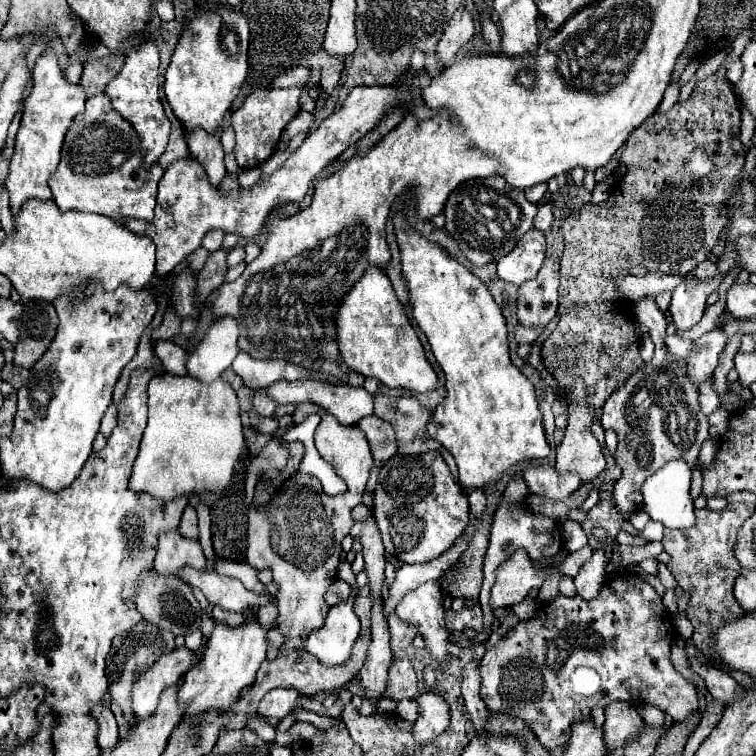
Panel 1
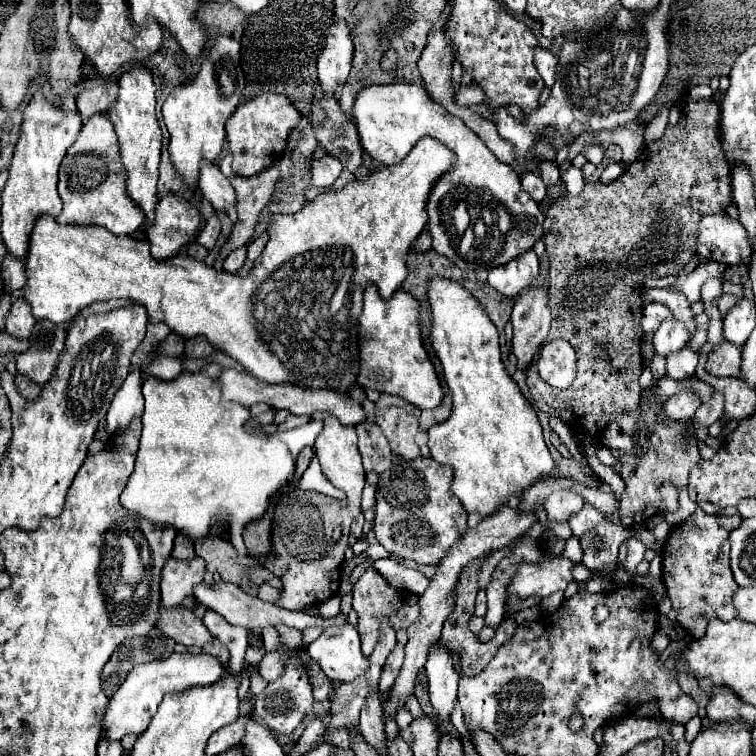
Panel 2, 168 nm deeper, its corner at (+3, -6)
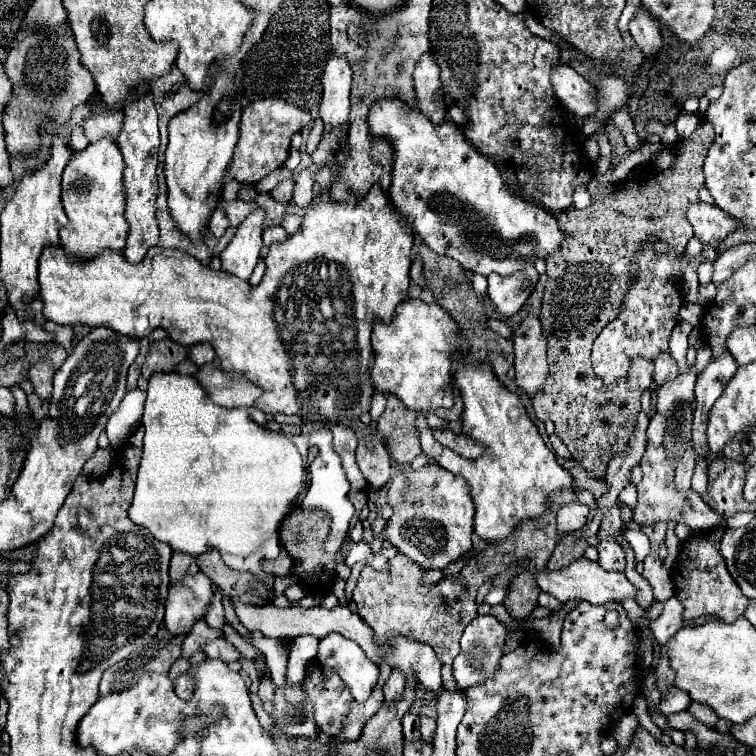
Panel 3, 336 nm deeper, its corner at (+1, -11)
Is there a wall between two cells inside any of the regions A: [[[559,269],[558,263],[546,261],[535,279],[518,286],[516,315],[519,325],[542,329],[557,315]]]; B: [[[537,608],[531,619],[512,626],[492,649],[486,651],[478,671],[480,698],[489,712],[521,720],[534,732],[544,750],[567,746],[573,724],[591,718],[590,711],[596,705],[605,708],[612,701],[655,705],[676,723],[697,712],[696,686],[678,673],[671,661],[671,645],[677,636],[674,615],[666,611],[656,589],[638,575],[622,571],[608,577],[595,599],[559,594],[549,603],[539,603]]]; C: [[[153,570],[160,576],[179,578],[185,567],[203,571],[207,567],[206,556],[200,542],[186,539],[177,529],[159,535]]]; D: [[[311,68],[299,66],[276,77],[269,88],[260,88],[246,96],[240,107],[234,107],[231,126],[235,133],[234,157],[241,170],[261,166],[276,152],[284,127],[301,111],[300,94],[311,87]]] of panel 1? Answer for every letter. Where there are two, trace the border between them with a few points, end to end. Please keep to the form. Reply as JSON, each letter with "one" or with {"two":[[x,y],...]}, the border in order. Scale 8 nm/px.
{"A":"one","B":"one","C":"one","D":{"two":[[270,87],[300,85],[303,88]]}}

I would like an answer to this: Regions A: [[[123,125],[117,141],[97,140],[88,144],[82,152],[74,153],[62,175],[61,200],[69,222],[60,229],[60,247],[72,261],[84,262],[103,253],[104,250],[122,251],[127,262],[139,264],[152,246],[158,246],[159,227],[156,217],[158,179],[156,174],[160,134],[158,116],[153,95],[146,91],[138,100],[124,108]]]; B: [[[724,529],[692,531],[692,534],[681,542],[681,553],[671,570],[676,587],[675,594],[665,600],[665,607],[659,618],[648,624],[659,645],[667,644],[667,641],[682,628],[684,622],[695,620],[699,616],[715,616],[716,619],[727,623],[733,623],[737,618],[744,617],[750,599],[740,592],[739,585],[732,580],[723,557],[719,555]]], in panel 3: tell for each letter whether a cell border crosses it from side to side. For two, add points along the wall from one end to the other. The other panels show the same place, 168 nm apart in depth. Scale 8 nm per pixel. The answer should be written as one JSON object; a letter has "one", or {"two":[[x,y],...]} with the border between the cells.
{"A":{"two":[[116,141],[123,160],[124,218],[128,223],[123,251]]},"B":{"two":[[674,594],[682,604],[682,619],[684,621]]}}

